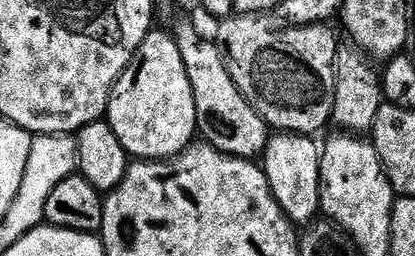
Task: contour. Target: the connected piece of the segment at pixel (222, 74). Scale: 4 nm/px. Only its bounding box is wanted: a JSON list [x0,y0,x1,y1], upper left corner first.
[170,22,270,160]

